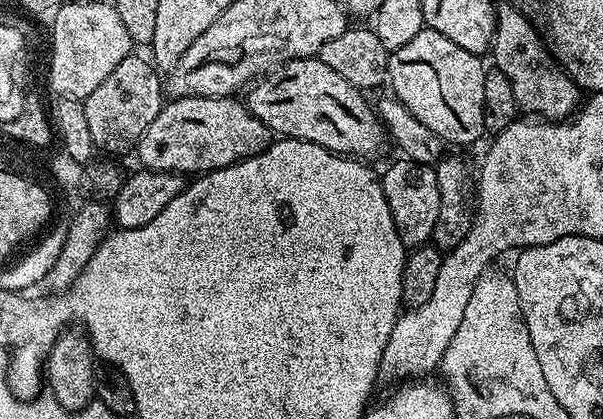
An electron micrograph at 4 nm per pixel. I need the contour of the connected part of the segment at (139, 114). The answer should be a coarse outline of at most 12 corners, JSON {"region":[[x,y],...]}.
{"region":[[129,55],[84,100],[95,150],[126,153],[160,115],[164,81]]}

